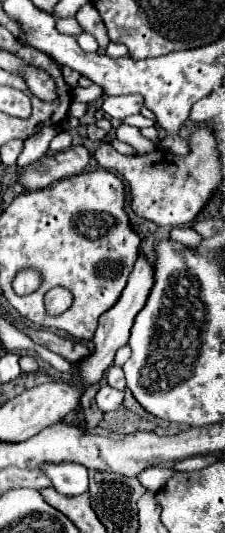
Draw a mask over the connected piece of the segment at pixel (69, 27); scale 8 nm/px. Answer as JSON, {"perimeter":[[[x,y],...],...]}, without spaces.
{"perimeter":[[[63,18],[63,20],[57,20],[57,30],[65,32],[65,34],[81,34],[81,28],[77,26],[77,20],[75,18]]]}

